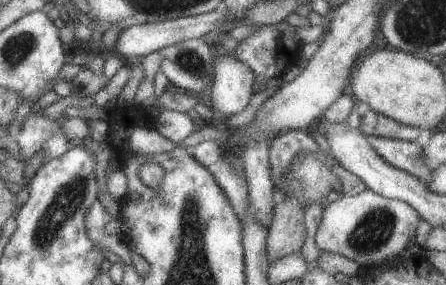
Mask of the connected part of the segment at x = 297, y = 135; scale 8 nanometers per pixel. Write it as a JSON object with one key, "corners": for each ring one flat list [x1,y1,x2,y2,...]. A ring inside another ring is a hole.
{"corners":[[284,130,271,141,267,166,270,170,269,178,273,184,277,183,279,175,287,169,287,165,291,163,290,159,299,151,310,153,319,151,317,143,304,130]]}

